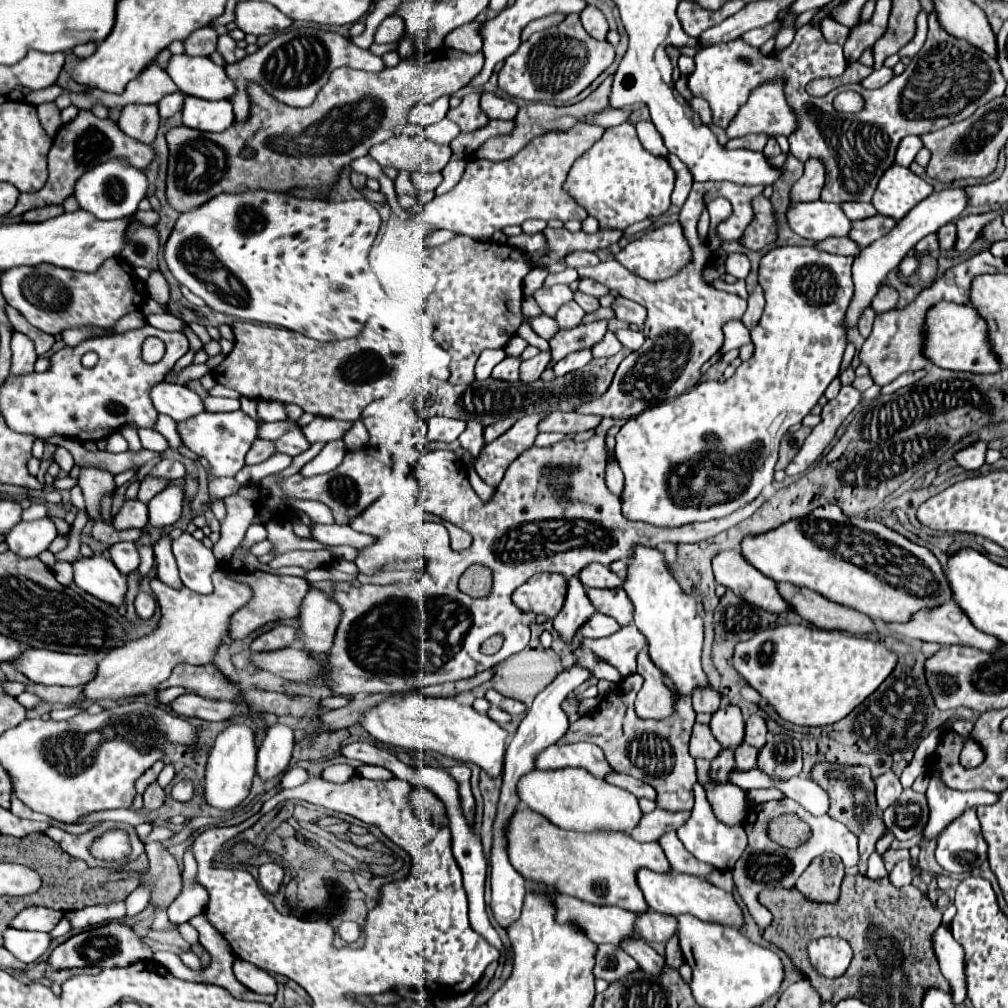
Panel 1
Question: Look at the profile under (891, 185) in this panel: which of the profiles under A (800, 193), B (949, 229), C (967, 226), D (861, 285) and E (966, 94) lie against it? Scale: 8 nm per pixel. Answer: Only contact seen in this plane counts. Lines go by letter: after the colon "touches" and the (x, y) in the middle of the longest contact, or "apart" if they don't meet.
A: apart
B: apart
C: apart
D: touches (916, 204)
E: touches (878, 180)

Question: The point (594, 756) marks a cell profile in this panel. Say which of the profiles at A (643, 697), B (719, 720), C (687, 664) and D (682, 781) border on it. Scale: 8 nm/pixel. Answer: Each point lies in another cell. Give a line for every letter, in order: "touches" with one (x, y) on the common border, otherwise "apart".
A: apart
B: apart
C: apart
D: touches (593, 744)

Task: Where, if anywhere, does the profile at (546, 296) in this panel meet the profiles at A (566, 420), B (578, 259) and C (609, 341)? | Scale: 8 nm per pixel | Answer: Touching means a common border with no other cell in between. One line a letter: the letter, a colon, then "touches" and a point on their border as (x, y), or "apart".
A: apart
B: apart
C: apart

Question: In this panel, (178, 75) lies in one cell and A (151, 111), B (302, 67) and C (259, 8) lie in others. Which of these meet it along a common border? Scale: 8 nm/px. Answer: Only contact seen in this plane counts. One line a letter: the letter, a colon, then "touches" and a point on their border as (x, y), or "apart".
A: apart
B: touches (231, 80)
C: apart

